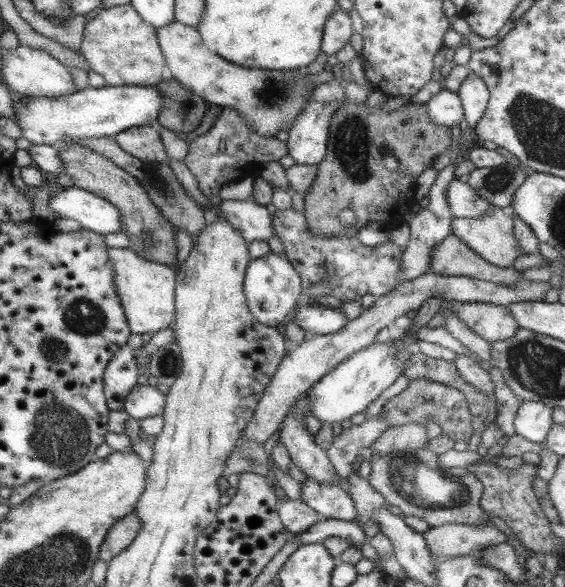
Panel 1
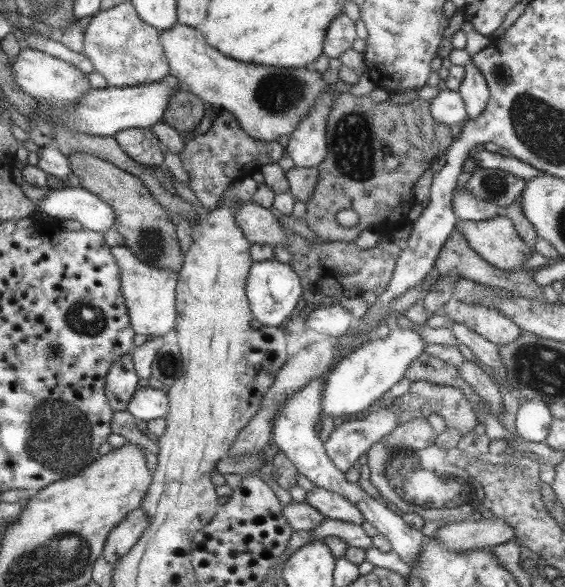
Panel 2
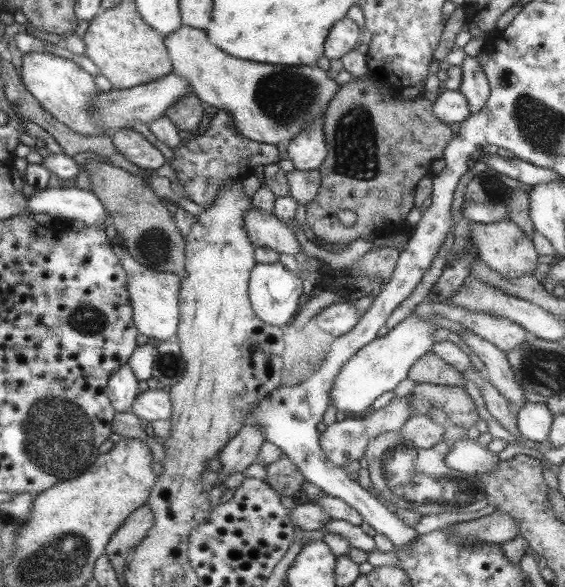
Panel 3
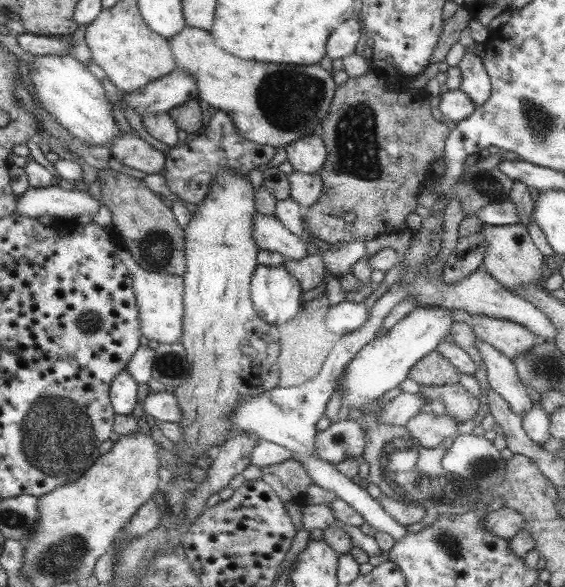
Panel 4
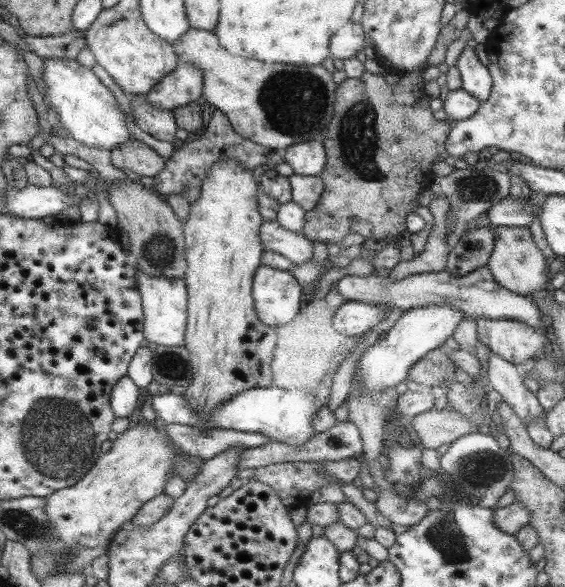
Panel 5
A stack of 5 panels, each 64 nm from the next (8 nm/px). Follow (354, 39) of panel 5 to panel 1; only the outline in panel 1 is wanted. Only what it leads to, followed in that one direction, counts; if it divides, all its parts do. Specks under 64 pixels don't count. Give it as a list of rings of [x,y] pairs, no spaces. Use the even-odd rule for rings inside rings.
[[[338,7],[333,8],[333,12],[327,16],[325,24],[323,24],[321,52],[326,55],[335,54],[336,50],[349,42],[349,37],[352,34],[352,24],[348,14],[342,12]]]

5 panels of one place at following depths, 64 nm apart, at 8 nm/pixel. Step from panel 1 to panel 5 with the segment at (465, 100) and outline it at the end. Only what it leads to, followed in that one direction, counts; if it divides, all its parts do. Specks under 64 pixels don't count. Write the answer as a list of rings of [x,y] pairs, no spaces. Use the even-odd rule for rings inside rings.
[[[465,45],[454,66],[460,72],[461,90],[479,103],[489,99],[492,79],[487,67],[477,59],[473,47]]]

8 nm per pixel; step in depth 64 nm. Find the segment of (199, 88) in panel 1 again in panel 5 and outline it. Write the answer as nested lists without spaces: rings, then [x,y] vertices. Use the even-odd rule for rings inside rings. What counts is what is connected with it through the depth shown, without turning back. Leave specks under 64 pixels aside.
[[[189,28],[185,34],[181,34],[173,44],[172,44],[174,53],[176,54],[178,63],[181,64],[190,64],[193,68],[196,68],[201,73],[201,93],[205,101],[211,106],[215,106],[216,110],[221,111],[230,122],[231,128],[241,137],[250,140],[251,142],[257,143],[261,146],[266,146],[270,149],[283,150],[288,146],[291,146],[293,143],[298,142],[307,142],[308,140],[322,140],[322,132],[324,131],[325,126],[328,125],[329,118],[333,116],[333,104],[335,102],[335,92],[336,84],[332,82],[332,75],[326,69],[321,67],[321,65],[284,65],[284,64],[263,64],[263,62],[257,62],[257,60],[251,60],[251,58],[241,58],[233,54],[229,54],[217,40],[217,37],[213,35],[211,31],[197,30]]]

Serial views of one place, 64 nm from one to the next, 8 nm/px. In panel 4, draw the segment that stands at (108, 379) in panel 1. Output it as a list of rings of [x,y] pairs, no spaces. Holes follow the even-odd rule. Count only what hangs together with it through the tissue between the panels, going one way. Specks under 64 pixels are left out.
[[[127,368],[113,375],[108,388],[108,397],[114,414],[129,415],[137,402],[137,383]]]

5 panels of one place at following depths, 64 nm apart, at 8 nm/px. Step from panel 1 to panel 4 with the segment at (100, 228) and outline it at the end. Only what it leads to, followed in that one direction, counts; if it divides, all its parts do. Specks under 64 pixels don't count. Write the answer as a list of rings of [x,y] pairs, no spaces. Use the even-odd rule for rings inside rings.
[[[49,185],[43,188],[31,188],[16,195],[16,212],[27,218],[37,218],[48,214],[56,218],[74,221],[75,218],[90,214],[94,216],[99,208],[99,201],[87,191],[62,189]]]

